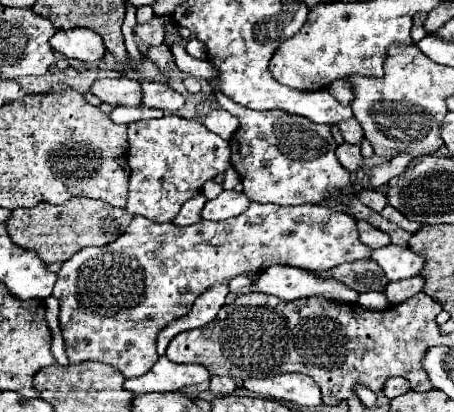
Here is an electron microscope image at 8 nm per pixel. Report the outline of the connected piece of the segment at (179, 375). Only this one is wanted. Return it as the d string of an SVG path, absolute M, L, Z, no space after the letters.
M166 356L158 358L158 364L140 378L128 378L124 388L134 394L148 394L148 392L176 392L190 384L200 384L210 380L208 368L200 364L174 364Z

